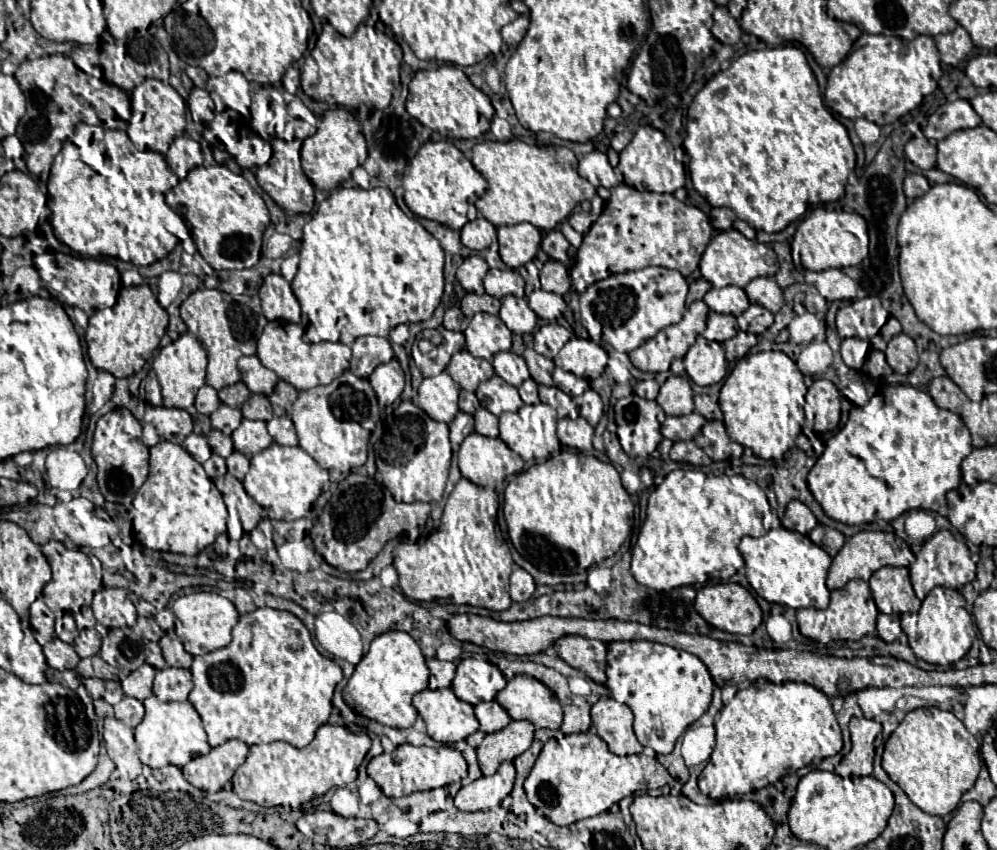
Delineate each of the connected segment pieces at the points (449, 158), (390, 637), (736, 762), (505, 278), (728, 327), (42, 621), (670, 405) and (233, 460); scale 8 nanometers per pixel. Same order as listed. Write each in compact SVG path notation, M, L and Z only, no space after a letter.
M428 141L408 162L402 176L404 202L416 216L436 220L448 228L460 230L476 218L474 202L486 192L486 180L472 162L451 141Z
M384 632L370 644L368 654L356 666L348 680L346 692L354 712L392 728L408 728L414 724L418 712L412 706L412 696L428 688L426 658L418 642L406 632Z
M756 680L750 688L738 690L736 696L720 710L716 718L716 746L710 756L710 762L698 776L698 788L704 796L710 798L732 798L738 794L748 794L752 790L764 788L768 784L776 784L788 772L796 772L812 760L822 760L834 756L842 750L842 732L832 712L830 698L802 682L782 682L772 684L768 680Z
M492 268L488 270L484 278L484 288L490 296L494 298L504 298L504 296L524 296L524 278L516 270L498 270Z
M710 312L708 314L708 328L704 330L704 338L706 340L716 340L716 342L724 342L732 336L736 336L738 326L736 326L736 318L730 314L718 314L718 312Z
M37 600L30 607L30 626L36 632L34 638L40 645L44 646L48 640L54 638L54 618L42 600Z
M670 376L662 386L656 402L668 416L682 416L694 410L692 386L686 376Z
M234 452L232 456L226 458L226 466L228 466L228 474L232 474L238 480L244 480L244 476L248 472L248 466L250 466L250 460L244 454Z

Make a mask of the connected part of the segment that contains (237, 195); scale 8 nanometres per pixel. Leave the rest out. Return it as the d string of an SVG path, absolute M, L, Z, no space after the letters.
M198 166L174 188L176 200L186 208L184 220L190 224L194 244L214 270L252 268L260 258L262 234L270 224L270 214L252 186L226 166Z

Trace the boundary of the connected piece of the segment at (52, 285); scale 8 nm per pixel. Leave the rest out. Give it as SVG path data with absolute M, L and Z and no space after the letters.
M45 251L36 255L34 266L40 274L42 286L50 292L52 298L56 298L60 304L76 306L88 316L98 308L114 306L118 290L122 288L120 272L112 264L94 258L78 258L62 252Z

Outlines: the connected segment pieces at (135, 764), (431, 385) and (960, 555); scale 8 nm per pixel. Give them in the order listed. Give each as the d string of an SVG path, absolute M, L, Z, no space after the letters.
M104 718L104 734L102 736L106 742L108 756L112 758L116 768L124 776L136 778L142 772L142 762L136 752L134 730L116 718Z
M442 372L438 376L424 378L424 382L418 388L416 404L436 422L450 424L460 412L458 392L460 386L446 372Z
M938 530L934 536L930 536L922 546L922 550L916 554L916 562L910 566L910 580L920 600L936 586L960 590L974 578L976 578L976 564L972 560L972 554L968 546L962 540L956 540L950 530Z

